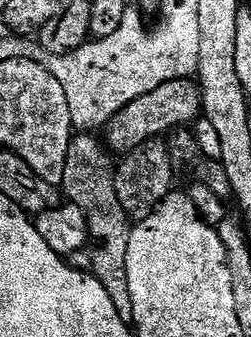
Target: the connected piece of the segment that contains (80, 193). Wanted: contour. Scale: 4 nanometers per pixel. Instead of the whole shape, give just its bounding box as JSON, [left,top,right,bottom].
[60,134,134,321]

